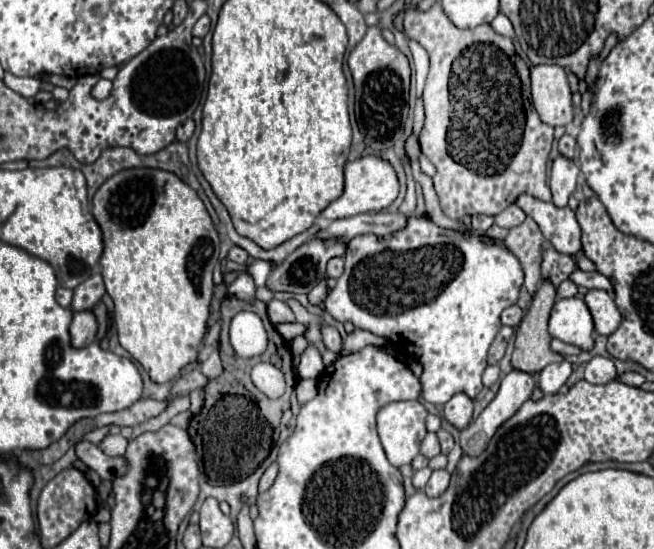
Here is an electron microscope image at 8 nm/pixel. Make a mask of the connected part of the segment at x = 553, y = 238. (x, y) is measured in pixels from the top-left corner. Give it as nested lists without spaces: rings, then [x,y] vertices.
[[[531,195],[519,197],[517,205],[529,217],[535,219],[535,223],[539,225],[545,239],[549,239],[559,253],[569,255],[569,257],[575,257],[579,253],[583,253],[581,227],[577,223],[575,213],[569,207],[559,209],[553,203],[539,201],[539,199],[531,197]]]

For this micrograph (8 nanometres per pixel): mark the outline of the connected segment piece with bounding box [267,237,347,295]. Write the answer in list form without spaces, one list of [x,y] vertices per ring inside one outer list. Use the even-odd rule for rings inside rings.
[[[311,239],[295,249],[283,265],[271,271],[267,287],[271,291],[289,291],[293,295],[309,293],[317,283],[325,279],[325,267],[329,259],[343,257],[347,241],[339,239]]]

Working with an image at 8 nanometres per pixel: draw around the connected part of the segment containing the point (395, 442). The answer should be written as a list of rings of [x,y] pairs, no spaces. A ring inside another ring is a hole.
[[[395,401],[379,409],[377,431],[391,465],[401,467],[411,463],[427,435],[427,409],[421,401]]]

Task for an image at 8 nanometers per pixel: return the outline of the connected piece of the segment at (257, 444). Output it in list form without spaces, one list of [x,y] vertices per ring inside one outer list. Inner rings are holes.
[[[225,297],[221,305],[221,317],[223,317],[223,327],[221,327],[221,359],[223,359],[223,375],[209,381],[209,389],[213,391],[213,401],[207,399],[205,409],[191,419],[189,423],[189,435],[197,447],[197,457],[201,461],[203,473],[207,477],[207,483],[211,485],[231,485],[237,481],[243,481],[249,477],[269,455],[277,435],[279,435],[279,421],[281,421],[281,403],[273,401],[261,393],[257,393],[257,387],[251,381],[251,367],[255,363],[267,361],[273,363],[283,371],[287,377],[289,385],[293,385],[293,365],[291,365],[291,353],[285,343],[285,339],[273,329],[273,325],[267,319],[267,305],[263,301],[255,301],[253,305],[247,301],[241,301],[237,297]],[[239,311],[253,311],[263,319],[263,325],[269,327],[269,347],[263,355],[253,357],[253,359],[243,359],[235,355],[235,349],[229,345],[229,321],[235,317]]]

